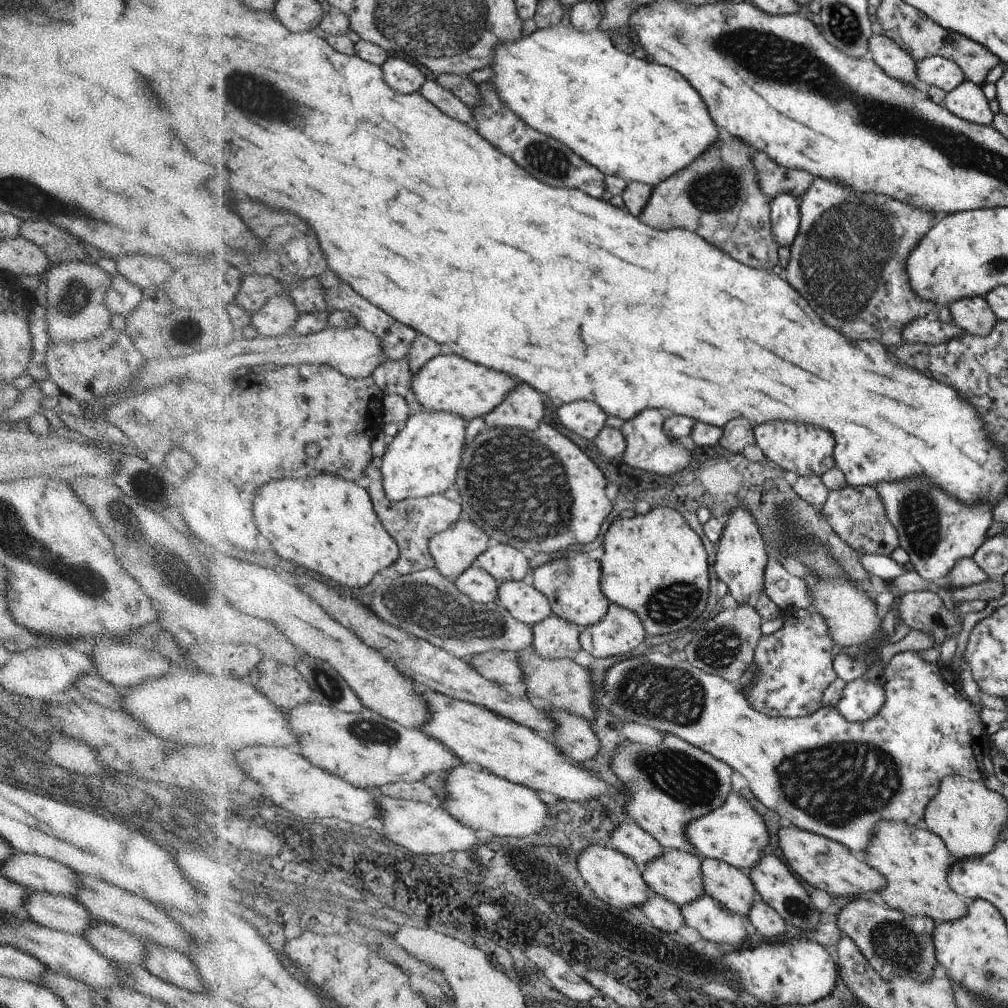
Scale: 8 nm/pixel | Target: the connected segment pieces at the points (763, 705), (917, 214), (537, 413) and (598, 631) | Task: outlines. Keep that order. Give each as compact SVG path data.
M791 609L781 614L784 626L777 632L764 635L761 638L753 664L756 664L756 680L750 684L742 684L741 690L747 701L756 710L772 717L802 717L815 713L822 707L822 695L824 690L836 680L837 674L832 670L832 630L828 626L828 620L809 609Z
M815 178L810 188L802 196L800 228L783 277L840 334L848 334L852 340L880 338L886 348L898 348L907 326L934 310L934 302L920 298L910 288L906 266L908 255L938 217L880 194L864 196L832 179Z
M520 384L491 413L483 416L486 428L526 428L536 430L544 418L540 394L528 384Z
M611 605L602 621L579 633L580 646L594 658L618 658L630 654L640 642L645 641L642 626L644 624L635 611Z

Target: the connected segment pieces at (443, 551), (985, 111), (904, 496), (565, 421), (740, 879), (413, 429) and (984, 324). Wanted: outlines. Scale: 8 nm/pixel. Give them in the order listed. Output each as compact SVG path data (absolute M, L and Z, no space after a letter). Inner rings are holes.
M462 518L450 530L435 536L431 550L444 576L457 581L488 550L489 542L482 528Z
M964 81L954 90L946 93L944 107L952 114L979 125L990 126L994 114L989 101L982 91L982 86L972 81Z
M910 478L904 482L884 482L875 486L879 496L886 504L887 518L894 524L899 534L899 546L908 552L909 562L924 580L932 581L936 578L944 578L955 568L956 562L974 556L974 553L986 540L986 532L992 522L992 506L990 502L980 502L980 506L962 506L956 500L948 498L942 490L934 488L932 484L924 482L922 478Z
M572 402L558 408L558 420L562 426L586 440L592 440L605 426L608 414L594 402Z
M705 858L702 862L705 894L736 914L748 915L757 894L750 875L721 860Z
M422 411L411 414L403 425L402 432L388 444L387 451L380 461L384 470L383 488L387 490L388 498L400 502L443 495L447 490L456 488L460 470L464 468L464 416L448 411Z
M981 296L960 298L949 310L954 322L971 335L988 336L999 322L987 299Z

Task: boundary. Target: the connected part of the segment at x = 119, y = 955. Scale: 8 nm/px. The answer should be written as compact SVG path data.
M98 921L82 936L104 958L114 963L143 964L147 945L119 926Z

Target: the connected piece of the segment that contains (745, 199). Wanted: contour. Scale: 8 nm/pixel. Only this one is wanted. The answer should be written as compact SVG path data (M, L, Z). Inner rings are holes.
M736 140L732 146L718 141L698 161L679 170L654 187L642 211L644 222L660 230L686 228L704 234L708 242L720 246L732 258L771 270L778 264L778 244L772 234L771 198L764 194L748 145Z

